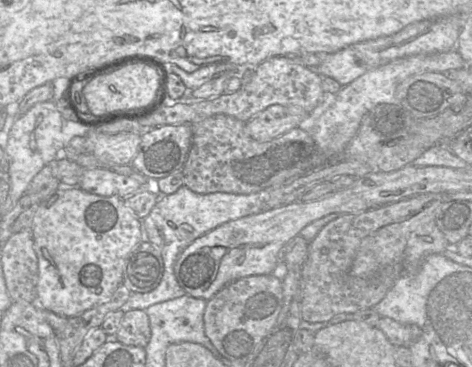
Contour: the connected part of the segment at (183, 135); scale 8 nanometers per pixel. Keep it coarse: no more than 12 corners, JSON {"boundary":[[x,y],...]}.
{"boundary":[[192,125],[141,135],[131,166],[147,179],[182,171]]}

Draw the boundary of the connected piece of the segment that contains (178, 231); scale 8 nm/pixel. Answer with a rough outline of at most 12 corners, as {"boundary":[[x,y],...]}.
{"boundary":[[182,185],[141,222],[163,259],[150,292],[121,310],[184,296],[182,251],[224,223],[267,211],[270,186],[251,194],[200,194]]}

